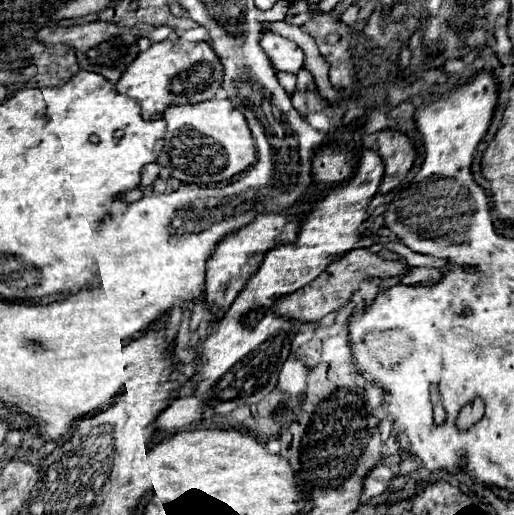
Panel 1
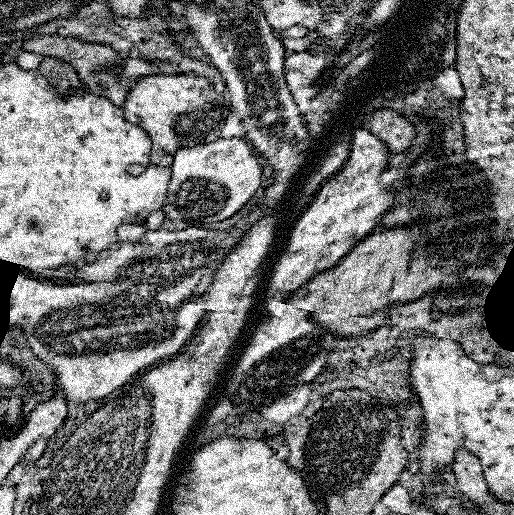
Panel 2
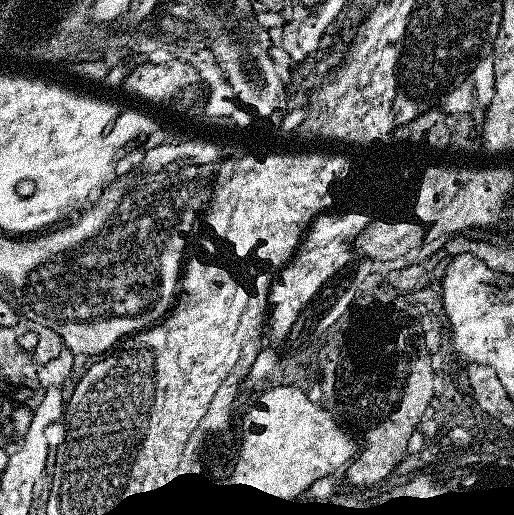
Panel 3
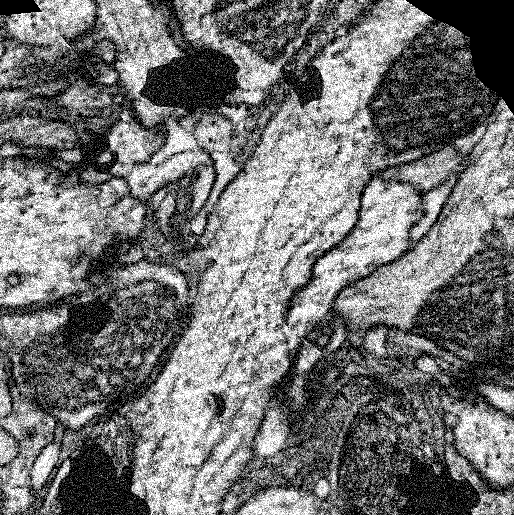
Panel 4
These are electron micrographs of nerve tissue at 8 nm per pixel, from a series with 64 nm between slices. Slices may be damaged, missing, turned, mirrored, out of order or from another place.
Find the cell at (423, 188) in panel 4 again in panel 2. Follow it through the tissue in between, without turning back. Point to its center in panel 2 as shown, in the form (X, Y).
(389, 126)

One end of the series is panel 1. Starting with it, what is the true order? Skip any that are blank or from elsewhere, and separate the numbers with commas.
1, 2, 3, 4

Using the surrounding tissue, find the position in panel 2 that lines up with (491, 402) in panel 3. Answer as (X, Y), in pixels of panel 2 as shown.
(471, 487)

